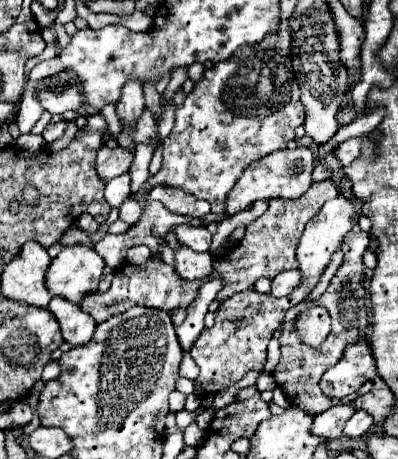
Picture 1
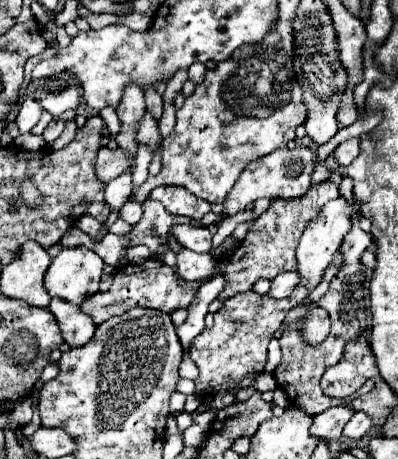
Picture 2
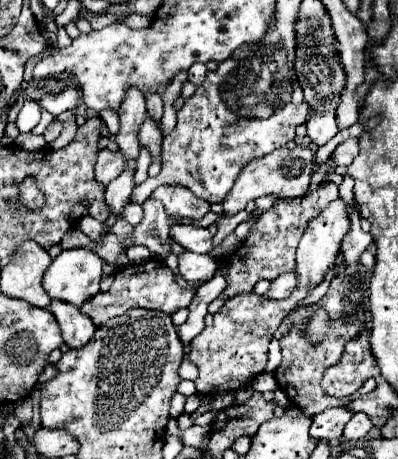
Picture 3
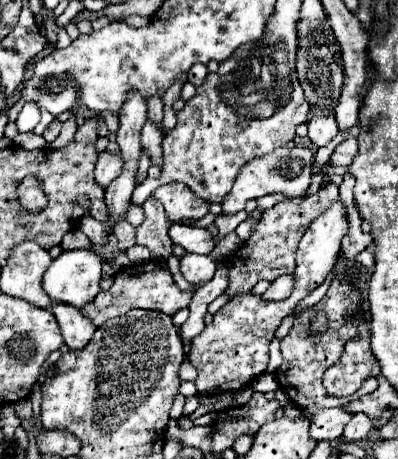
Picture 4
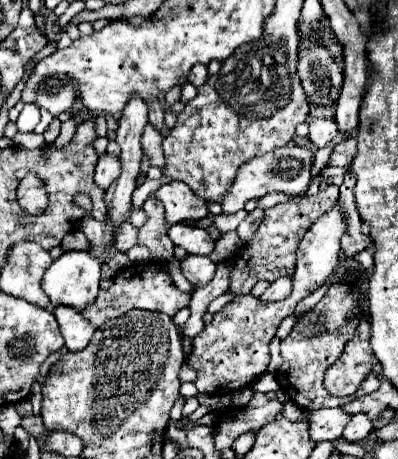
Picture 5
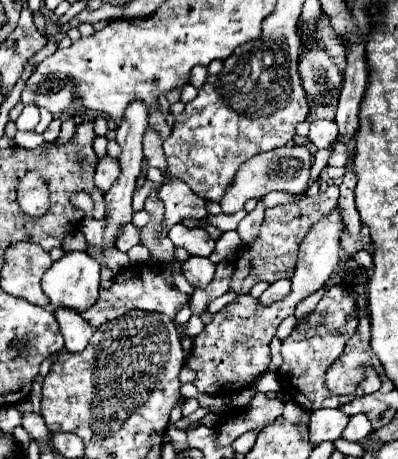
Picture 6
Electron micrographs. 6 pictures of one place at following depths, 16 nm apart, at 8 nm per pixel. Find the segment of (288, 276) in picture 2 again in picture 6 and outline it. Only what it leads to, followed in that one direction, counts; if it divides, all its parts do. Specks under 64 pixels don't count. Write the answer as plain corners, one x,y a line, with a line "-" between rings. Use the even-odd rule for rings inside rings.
278,280
278,282
274,282
274,284
270,284
268,286
268,290
258,298
260,300
260,304
264,306
268,306
268,304
274,304
276,300
282,300
284,296
288,296
288,290
290,290
290,280

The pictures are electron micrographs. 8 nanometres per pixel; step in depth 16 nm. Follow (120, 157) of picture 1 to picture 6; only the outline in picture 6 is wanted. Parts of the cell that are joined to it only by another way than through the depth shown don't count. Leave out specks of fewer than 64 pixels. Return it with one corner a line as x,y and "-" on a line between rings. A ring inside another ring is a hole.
112,156
100,158
96,164
94,184
106,194
110,190
110,186
114,184
114,180
118,178
118,174
120,174
120,164
116,162
116,158
112,158

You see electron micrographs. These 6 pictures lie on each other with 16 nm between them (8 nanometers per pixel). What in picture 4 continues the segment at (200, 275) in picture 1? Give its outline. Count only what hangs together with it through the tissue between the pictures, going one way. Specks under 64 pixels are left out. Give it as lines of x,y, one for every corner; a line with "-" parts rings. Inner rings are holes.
184,254
180,258
180,272
194,286
204,286
212,280
216,272
216,262
210,256
192,256

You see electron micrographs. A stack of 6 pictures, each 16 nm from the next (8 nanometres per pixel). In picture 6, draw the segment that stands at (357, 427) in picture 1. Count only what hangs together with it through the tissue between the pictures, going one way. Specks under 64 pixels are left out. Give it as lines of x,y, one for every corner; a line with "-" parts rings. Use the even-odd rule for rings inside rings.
356,414
350,418
348,426
344,428
342,438
346,438
348,442
362,442
370,432
372,432
370,420
364,414

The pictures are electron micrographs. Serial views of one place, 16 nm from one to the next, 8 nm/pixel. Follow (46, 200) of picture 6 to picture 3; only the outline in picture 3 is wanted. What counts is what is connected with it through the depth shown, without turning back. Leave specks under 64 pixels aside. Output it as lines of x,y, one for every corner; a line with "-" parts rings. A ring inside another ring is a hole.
32,176
24,178
24,182
20,184
20,202
28,210
40,210
44,206
44,194
40,192
40,188
36,186

